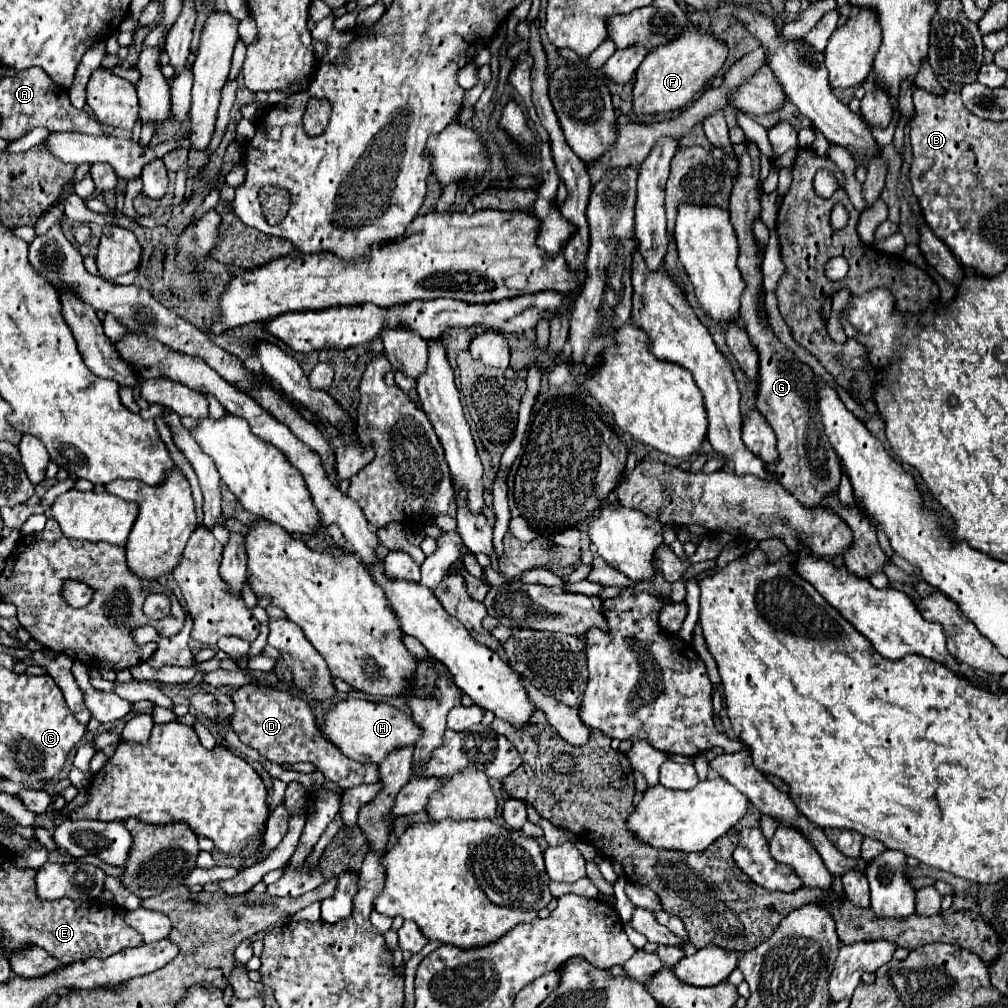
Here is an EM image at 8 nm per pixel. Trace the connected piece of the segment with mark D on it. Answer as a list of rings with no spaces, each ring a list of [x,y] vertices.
[[[248,684],[238,688],[232,694],[234,702],[234,714],[230,716],[232,730],[238,734],[238,738],[260,752],[260,756],[284,764],[284,762],[310,762],[314,764],[326,780],[338,784],[342,790],[354,788],[360,784],[374,784],[378,782],[378,766],[354,762],[346,758],[334,744],[330,744],[316,724],[316,718],[310,710],[310,706],[292,692],[282,692],[274,686],[266,684]]]

